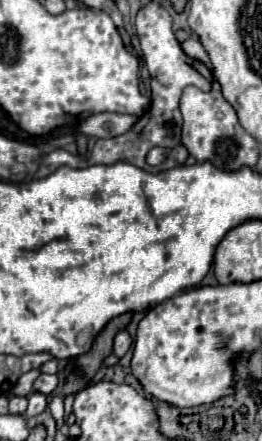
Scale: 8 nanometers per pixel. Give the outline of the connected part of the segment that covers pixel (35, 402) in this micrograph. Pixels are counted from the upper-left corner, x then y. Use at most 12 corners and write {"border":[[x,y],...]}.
{"border":[[35,390],[29,394],[25,416],[37,416],[47,408],[47,396]]}

